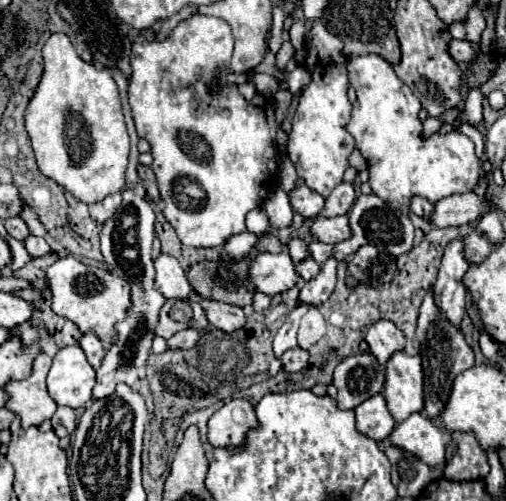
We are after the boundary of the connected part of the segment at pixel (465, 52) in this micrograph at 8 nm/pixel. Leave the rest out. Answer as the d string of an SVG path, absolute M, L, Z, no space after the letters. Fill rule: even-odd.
M455 39L447 47L447 51L451 51L451 57L457 63L469 63L477 55L477 49L479 45L471 45L469 41L455 41Z

